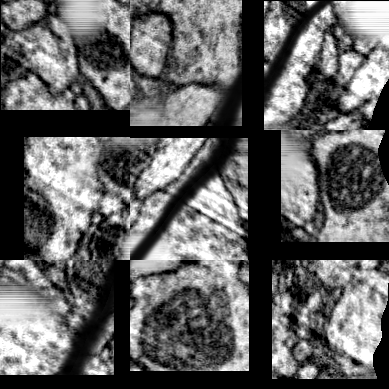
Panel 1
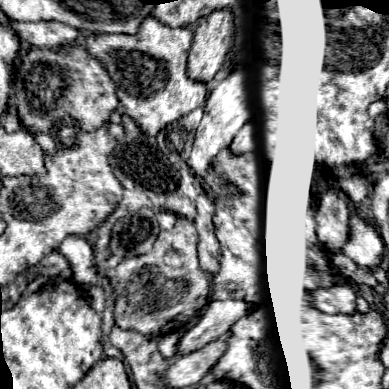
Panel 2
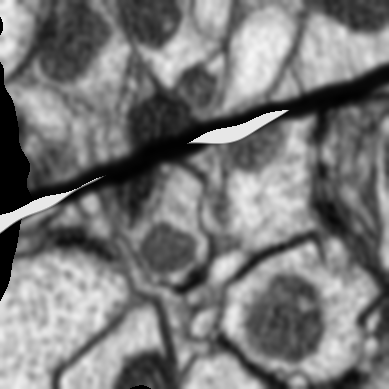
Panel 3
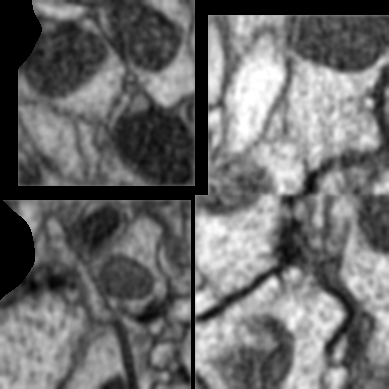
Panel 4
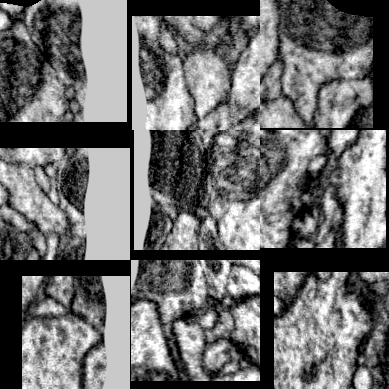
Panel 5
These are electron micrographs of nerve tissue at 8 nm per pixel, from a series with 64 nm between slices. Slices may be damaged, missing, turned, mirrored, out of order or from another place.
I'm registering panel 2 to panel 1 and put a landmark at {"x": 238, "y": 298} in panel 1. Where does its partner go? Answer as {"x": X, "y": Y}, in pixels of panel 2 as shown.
{"x": 317, "y": 333}

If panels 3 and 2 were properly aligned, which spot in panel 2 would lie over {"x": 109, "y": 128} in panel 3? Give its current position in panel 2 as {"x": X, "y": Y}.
{"x": 90, "y": 167}

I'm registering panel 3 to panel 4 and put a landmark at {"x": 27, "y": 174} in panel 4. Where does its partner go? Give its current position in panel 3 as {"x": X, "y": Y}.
{"x": 36, "y": 170}

